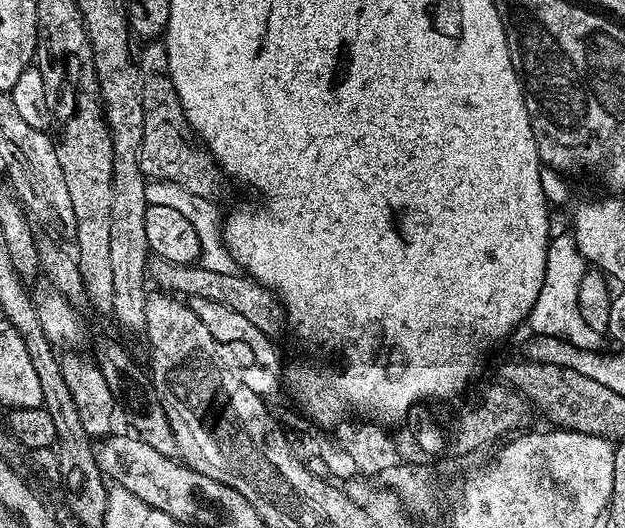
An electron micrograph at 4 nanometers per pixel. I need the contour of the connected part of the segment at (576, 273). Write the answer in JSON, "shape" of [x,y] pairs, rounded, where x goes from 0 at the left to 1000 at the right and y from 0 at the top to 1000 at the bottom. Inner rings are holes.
{"shape":[[[878,458],[870,542],[845,602],[853,633],[890,638],[942,667],[965,667],[971,659],[971,640],[933,606],[925,581],[925,545],[939,511],[941,498],[933,483],[923,483],[922,491],[890,491],[890,462]]]}

